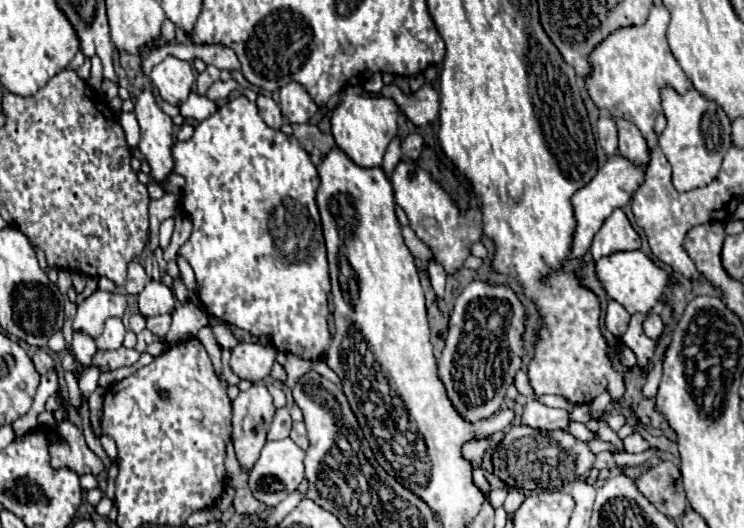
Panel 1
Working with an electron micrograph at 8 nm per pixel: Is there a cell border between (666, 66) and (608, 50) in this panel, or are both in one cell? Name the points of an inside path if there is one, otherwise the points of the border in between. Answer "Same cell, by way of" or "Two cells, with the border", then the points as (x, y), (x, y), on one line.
Same cell, by way of (637, 67)

